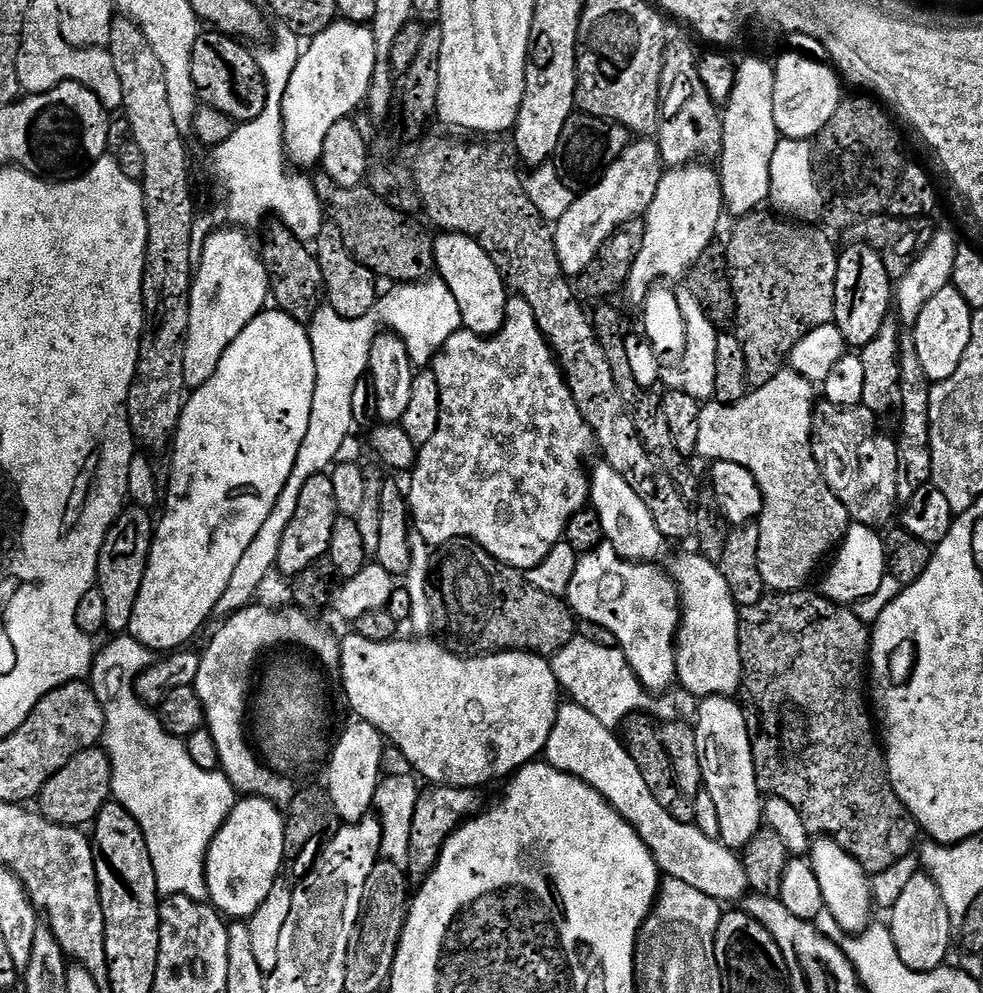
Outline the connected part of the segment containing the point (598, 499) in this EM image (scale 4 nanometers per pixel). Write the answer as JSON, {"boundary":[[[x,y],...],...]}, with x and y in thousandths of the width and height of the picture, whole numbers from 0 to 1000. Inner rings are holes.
{"boundary":[[[610,465],[600,475],[600,511],[608,518],[612,526],[614,544],[625,550],[625,554],[634,564],[644,566],[667,566],[675,556],[678,545],[675,539],[665,530],[665,518],[657,514],[657,506],[645,497],[641,485],[629,477],[616,465]]]}

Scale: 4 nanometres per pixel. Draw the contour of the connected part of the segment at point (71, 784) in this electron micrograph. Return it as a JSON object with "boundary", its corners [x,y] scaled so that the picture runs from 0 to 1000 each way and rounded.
{"boundary":[[[105,752],[81,754],[71,767],[67,767],[67,771],[63,771],[63,775],[59,775],[59,779],[55,779],[55,783],[51,783],[51,788],[47,788],[47,792],[43,792],[39,803],[40,817],[68,834],[93,831],[114,802],[113,779],[113,763]]]}

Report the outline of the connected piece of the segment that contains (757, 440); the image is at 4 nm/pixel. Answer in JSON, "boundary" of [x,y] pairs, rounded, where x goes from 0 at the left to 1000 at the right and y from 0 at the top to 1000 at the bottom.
{"boundary":[[[799,369],[790,379],[783,381],[783,385],[762,394],[750,407],[717,406],[710,421],[710,449],[707,458],[717,459],[720,465],[751,465],[751,469],[759,469],[759,473],[763,473],[763,477],[767,477],[771,485],[777,503],[771,521],[771,575],[775,578],[778,593],[786,597],[813,596],[821,593],[826,575],[837,566],[842,555],[845,557],[854,553],[865,531],[861,510],[854,505],[841,487],[826,456],[826,420],[831,406],[831,388],[815,376]]]}

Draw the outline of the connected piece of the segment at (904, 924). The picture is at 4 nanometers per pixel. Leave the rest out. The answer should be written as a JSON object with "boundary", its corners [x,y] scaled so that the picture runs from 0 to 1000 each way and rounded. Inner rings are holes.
{"boundary":[[[935,878],[926,884],[925,890],[918,896],[914,908],[905,915],[905,934],[914,965],[931,979],[948,979],[961,970],[964,954],[970,951],[970,936],[962,908],[958,907],[953,890],[941,878]]]}

